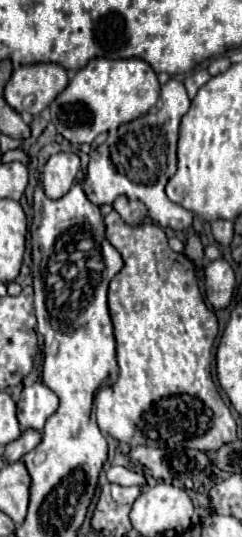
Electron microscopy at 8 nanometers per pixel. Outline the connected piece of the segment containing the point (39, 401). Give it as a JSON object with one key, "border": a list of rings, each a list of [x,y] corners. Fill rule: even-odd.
{"border":[[[40,381],[22,389],[18,401],[18,421],[20,429],[42,431],[46,419],[58,409],[58,397]]]}

